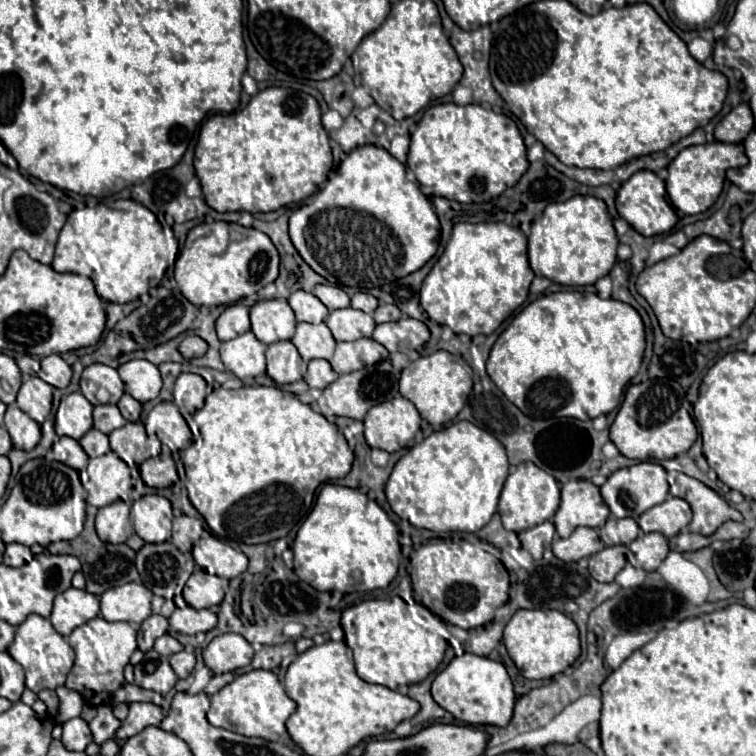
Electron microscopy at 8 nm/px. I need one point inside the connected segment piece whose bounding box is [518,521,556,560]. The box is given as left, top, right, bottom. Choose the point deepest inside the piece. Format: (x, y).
(536, 540)

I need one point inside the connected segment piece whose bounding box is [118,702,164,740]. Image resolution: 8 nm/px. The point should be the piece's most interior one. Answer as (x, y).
(142, 714)

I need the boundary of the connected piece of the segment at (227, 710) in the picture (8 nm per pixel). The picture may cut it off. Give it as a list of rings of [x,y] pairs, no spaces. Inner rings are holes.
[[[250,670],[234,678],[210,698],[208,722],[212,726],[264,740],[278,740],[286,732],[286,720],[294,714],[296,702],[288,698],[272,670]]]

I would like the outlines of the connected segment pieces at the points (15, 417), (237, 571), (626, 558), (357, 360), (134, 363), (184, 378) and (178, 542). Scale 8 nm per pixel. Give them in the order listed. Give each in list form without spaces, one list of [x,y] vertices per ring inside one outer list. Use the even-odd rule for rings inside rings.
[[[16,406],[6,410],[4,426],[12,438],[14,448],[18,450],[32,450],[40,442],[40,426]]]
[[[204,532],[204,536],[194,546],[192,555],[195,562],[206,572],[218,574],[228,580],[240,576],[248,566],[248,558],[244,552],[224,544],[222,540],[218,540],[208,532]]]
[[[630,545],[606,546],[598,554],[590,556],[590,574],[598,582],[614,582],[616,574],[630,563],[632,566],[642,568],[640,562],[636,560],[634,552],[630,550]]]
[[[362,338],[356,342],[338,342],[330,364],[334,372],[348,374],[372,366],[384,358],[388,358],[388,352],[386,348],[382,348],[382,344],[372,338]]]
[[[130,360],[118,368],[118,374],[124,382],[124,392],[138,402],[154,400],[162,388],[160,372],[148,360]]]
[[[192,372],[178,376],[174,386],[174,404],[180,410],[194,414],[204,406],[204,396],[206,396],[206,382],[202,376]]]
[[[178,516],[178,518],[174,518],[174,532],[172,532],[170,540],[180,552],[190,552],[202,532],[204,532],[204,526],[198,518]]]

